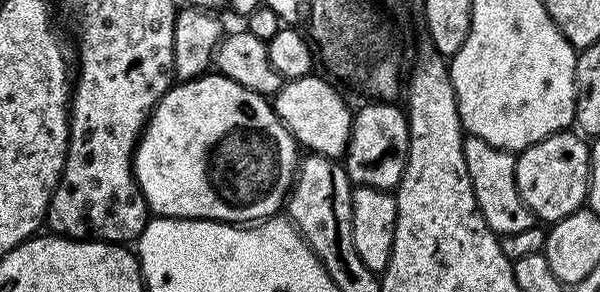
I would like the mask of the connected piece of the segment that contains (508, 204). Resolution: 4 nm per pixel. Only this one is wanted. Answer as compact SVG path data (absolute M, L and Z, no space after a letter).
M465 137L463 159L467 159L467 175L471 175L471 187L483 219L494 233L504 235L515 231L527 231L535 224L533 212L526 207L517 186L517 159L510 150L491 147L478 137Z

